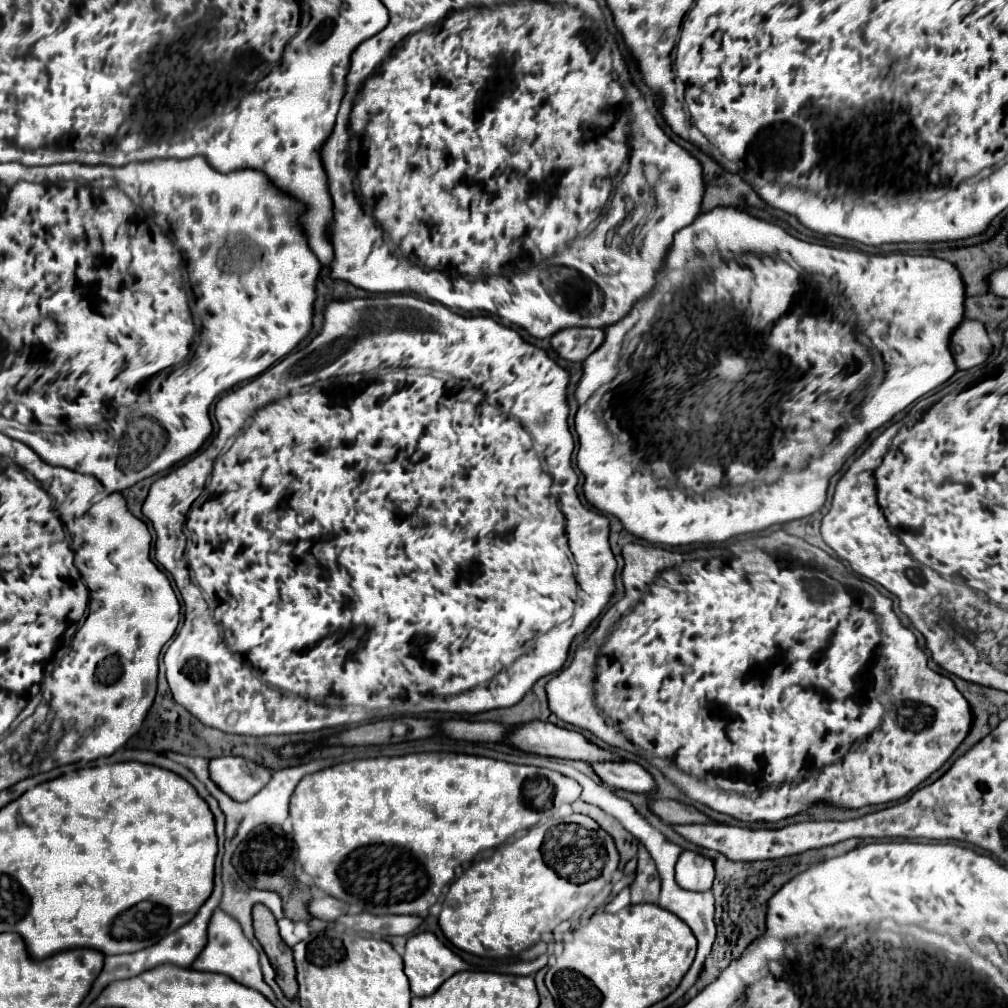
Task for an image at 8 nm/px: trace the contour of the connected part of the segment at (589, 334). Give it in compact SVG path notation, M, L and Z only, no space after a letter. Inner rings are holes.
M568 327L550 337L556 353L568 361L584 361L584 357L588 357L602 339L604 331L592 327Z

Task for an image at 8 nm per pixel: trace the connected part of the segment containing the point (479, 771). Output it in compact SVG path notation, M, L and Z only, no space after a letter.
M408 753L400 757L374 757L374 759L354 759L346 763L338 763L332 767L326 767L322 771L310 773L302 777L302 781L296 785L292 799L290 799L290 819L294 825L294 841L298 847L298 863L302 869L314 879L314 885L328 895L346 901L348 905L358 907L360 911L386 915L386 913L408 913L408 915L420 915L426 917L430 905L438 901L442 895L442 889L452 881L454 869L466 861L472 861L480 851L492 849L502 845L506 839L510 839L518 831L526 831L532 825L536 825L542 817L550 817L560 809L562 803L574 803L582 793L582 787L578 781L564 777L558 771L534 767L534 765L510 765L506 761L496 761L490 757L478 757L478 755L464 755L464 753Z

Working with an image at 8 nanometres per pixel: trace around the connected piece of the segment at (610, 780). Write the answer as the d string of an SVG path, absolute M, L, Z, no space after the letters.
M632 761L624 763L596 763L594 771L602 777L608 787L634 791L634 793L652 793L656 789L656 779L644 767Z

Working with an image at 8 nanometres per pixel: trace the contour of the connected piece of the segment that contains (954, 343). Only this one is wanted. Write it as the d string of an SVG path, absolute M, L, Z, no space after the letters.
M964 319L950 339L950 351L958 369L972 369L986 363L992 349L994 345L986 327L972 319Z

